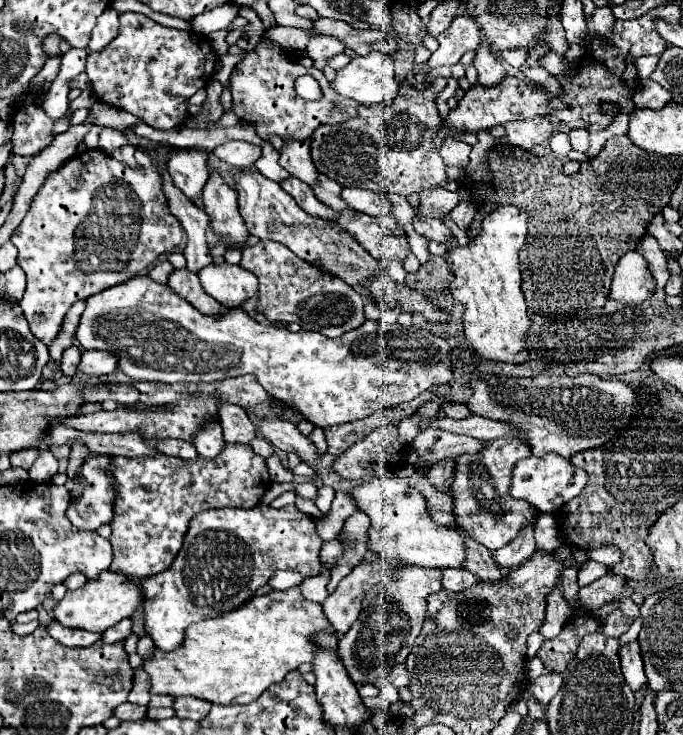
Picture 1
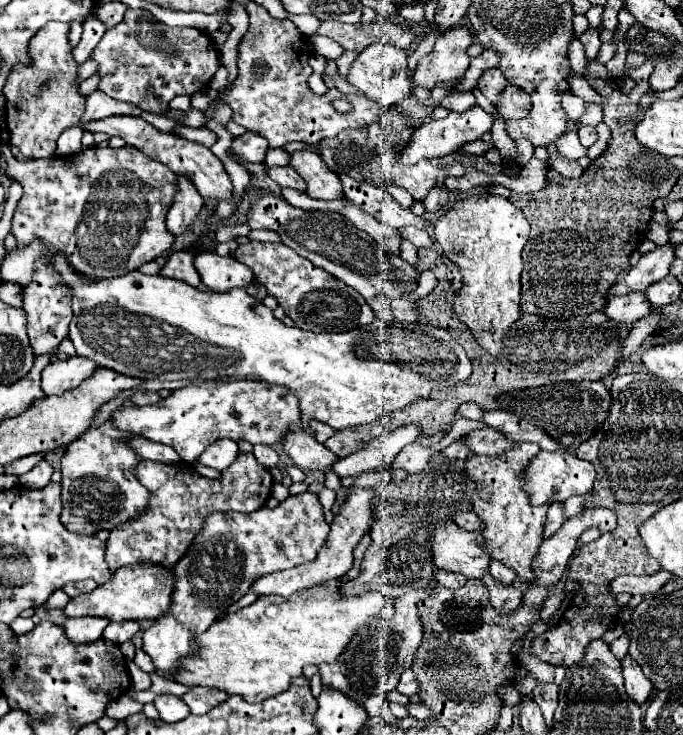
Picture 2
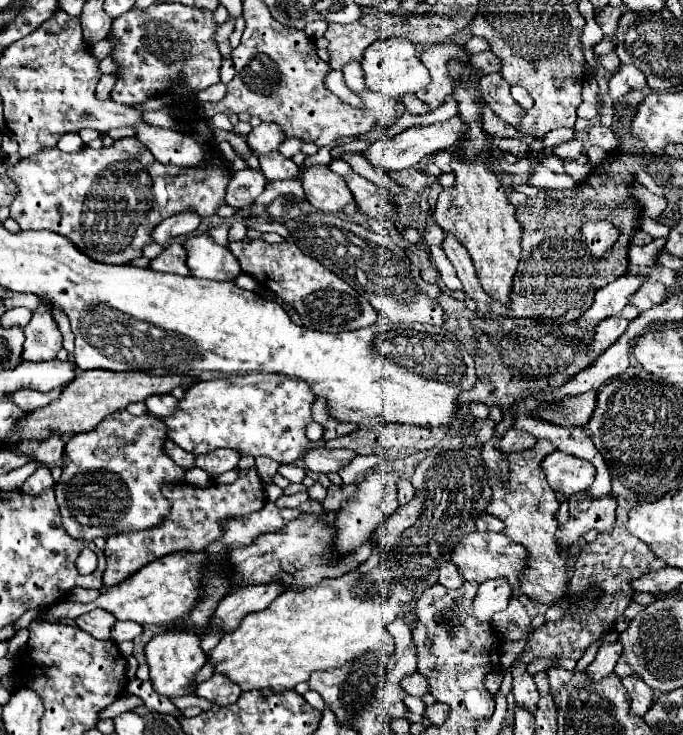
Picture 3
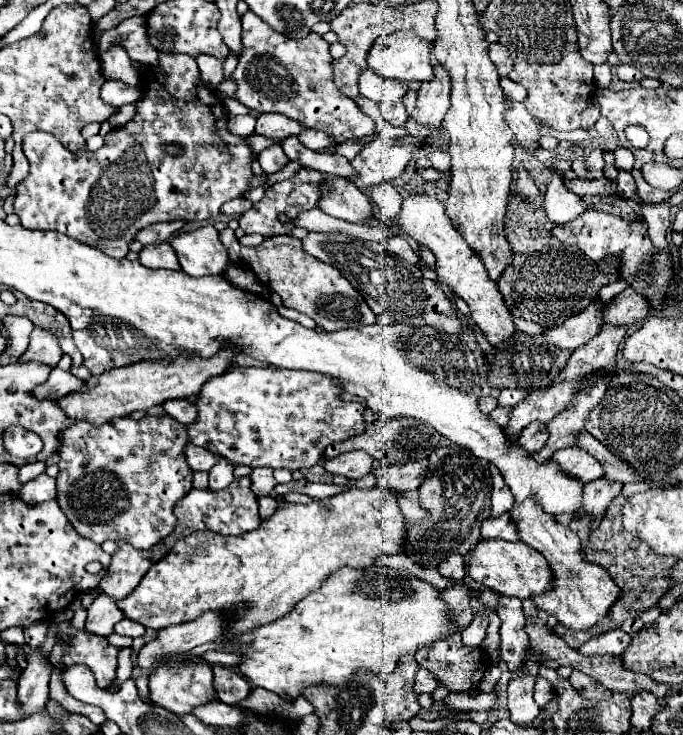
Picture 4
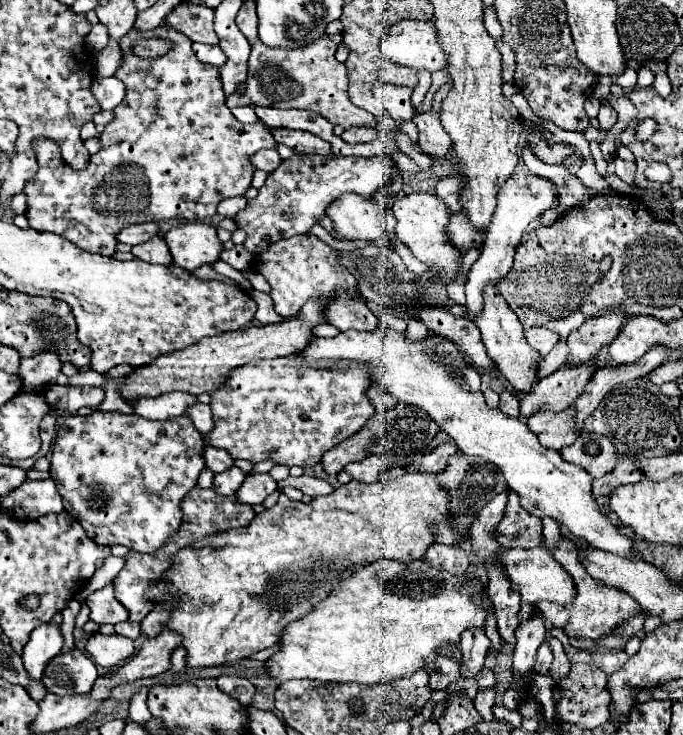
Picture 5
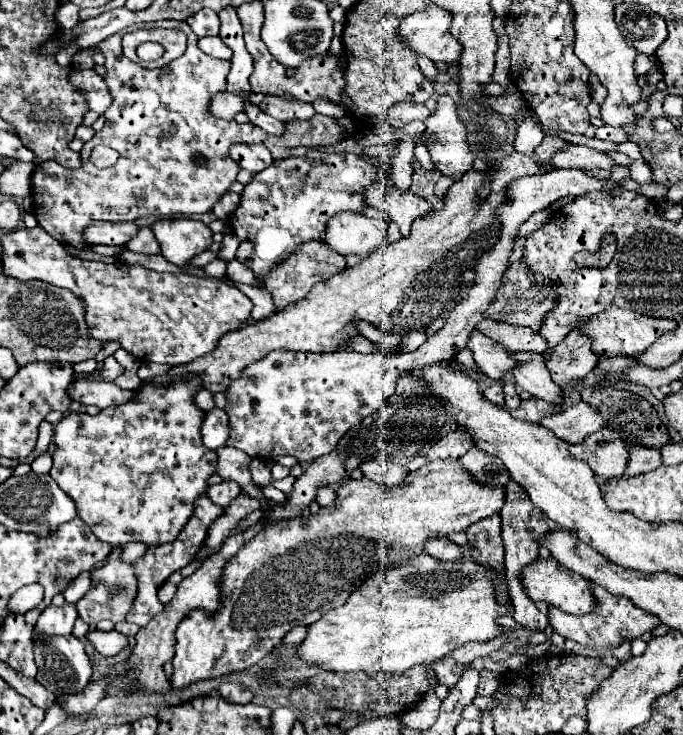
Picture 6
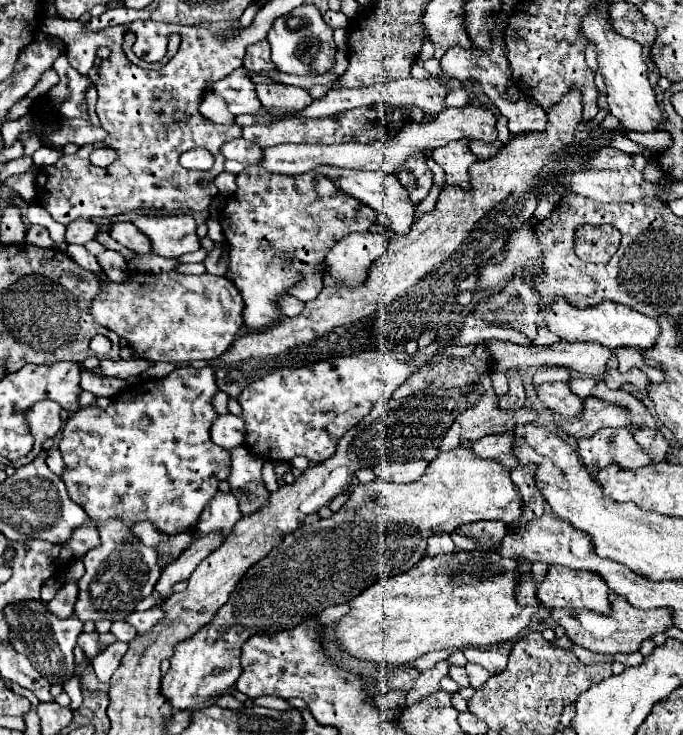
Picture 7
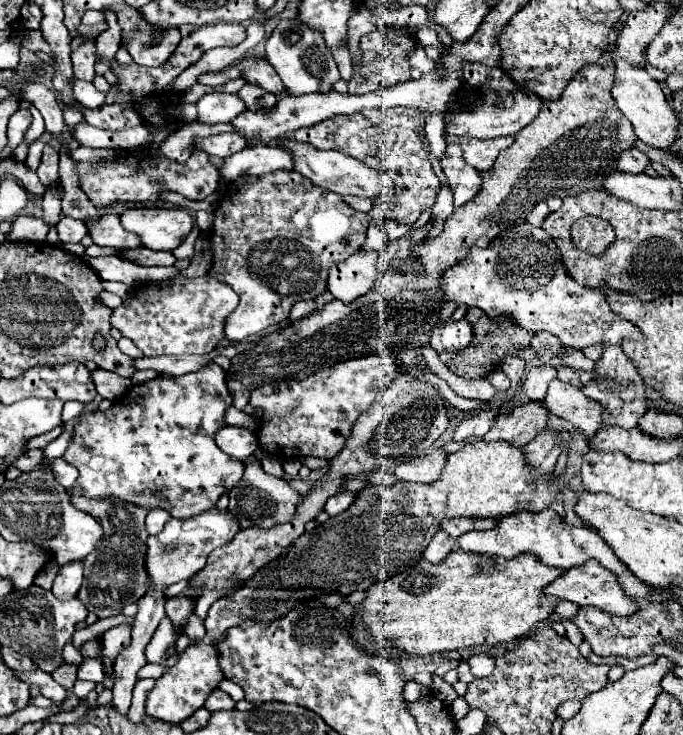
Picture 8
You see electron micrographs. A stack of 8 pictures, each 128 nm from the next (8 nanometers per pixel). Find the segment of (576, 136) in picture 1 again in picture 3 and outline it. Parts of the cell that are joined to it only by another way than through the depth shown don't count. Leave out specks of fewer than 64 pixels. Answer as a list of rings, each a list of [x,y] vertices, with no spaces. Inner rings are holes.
[[[592,126],[588,130],[588,142],[594,146],[600,146],[606,152],[612,152],[618,146],[618,140],[614,136],[614,132],[606,126]]]

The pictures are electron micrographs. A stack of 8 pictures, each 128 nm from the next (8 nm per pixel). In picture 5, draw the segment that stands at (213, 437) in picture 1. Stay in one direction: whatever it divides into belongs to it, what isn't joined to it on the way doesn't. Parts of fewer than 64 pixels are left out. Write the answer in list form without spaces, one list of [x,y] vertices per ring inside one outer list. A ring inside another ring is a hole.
[[[234,466],[232,470],[226,470],[224,474],[216,474],[212,490],[214,490],[218,496],[222,496],[222,498],[232,496],[232,494],[240,488],[240,484],[244,482],[244,478],[246,478],[246,474],[244,474],[240,468]]]

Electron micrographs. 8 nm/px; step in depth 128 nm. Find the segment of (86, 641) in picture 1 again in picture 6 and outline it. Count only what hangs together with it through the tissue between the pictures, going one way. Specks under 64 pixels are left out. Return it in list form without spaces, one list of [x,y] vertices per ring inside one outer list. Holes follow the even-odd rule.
[[[112,548],[112,552],[106,556],[106,564],[102,568],[94,568],[90,570],[92,574],[92,584],[88,588],[88,592],[80,598],[80,602],[76,602],[78,608],[78,616],[86,622],[86,624],[98,624],[100,620],[112,620],[122,622],[128,614],[128,610],[134,604],[136,598],[136,586],[138,586],[138,576],[136,576],[136,568],[132,562],[124,562],[122,560],[122,548]]]

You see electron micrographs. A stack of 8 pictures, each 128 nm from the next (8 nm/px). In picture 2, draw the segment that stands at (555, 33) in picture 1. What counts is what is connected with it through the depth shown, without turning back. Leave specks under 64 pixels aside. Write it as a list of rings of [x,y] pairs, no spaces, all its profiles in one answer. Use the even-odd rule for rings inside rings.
[[[574,38],[568,46],[568,54],[570,54],[570,66],[576,74],[586,74],[588,70],[588,58],[586,58],[586,52],[584,52],[584,46],[580,42],[580,38]]]

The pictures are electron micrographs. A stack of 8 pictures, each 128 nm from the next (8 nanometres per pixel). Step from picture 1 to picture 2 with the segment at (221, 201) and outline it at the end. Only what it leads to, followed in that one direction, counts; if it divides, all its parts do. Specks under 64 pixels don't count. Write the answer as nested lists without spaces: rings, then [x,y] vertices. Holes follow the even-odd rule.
[[[108,116],[108,118],[102,118],[102,120],[90,120],[90,122],[86,122],[84,130],[106,132],[110,136],[120,136],[130,146],[136,146],[138,150],[142,150],[148,158],[166,164],[174,174],[186,176],[198,188],[202,198],[228,200],[232,196],[232,182],[230,182],[230,178],[224,170],[224,164],[210,152],[210,148],[206,148],[202,144],[180,138],[174,132],[160,132],[158,128],[154,128],[152,124],[148,124],[146,120],[136,118],[136,116]]]

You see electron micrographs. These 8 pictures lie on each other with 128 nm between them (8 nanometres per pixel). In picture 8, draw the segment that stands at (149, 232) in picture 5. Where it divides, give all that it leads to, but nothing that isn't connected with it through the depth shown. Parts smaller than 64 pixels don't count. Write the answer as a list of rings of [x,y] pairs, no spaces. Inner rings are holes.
[[[64,216],[56,224],[56,230],[58,230],[58,236],[64,244],[66,242],[80,242],[88,234],[88,228],[82,220],[74,220],[74,218],[68,218],[68,216]]]

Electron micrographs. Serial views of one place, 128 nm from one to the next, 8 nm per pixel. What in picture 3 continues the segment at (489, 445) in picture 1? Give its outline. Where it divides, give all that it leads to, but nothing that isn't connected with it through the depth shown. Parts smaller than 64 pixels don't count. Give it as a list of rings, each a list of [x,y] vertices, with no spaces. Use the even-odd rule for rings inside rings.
[[[538,440],[536,446],[530,450],[508,454],[510,482],[502,484],[498,478],[490,476],[488,482],[490,482],[494,494],[492,494],[488,512],[506,524],[504,534],[508,538],[526,546],[526,550],[530,552],[530,566],[524,572],[524,576],[520,578],[520,582],[522,582],[520,590],[524,594],[540,606],[558,606],[558,604],[566,602],[564,614],[590,614],[592,610],[596,610],[602,590],[598,586],[588,586],[588,590],[580,596],[580,602],[578,602],[578,598],[570,598],[570,578],[566,576],[570,554],[556,540],[556,532],[558,532],[560,524],[556,522],[554,514],[560,504],[558,504],[554,490],[548,486],[548,480],[546,480],[546,474],[542,468],[542,460],[548,454],[552,454],[554,450],[556,450],[556,446],[550,440]]]

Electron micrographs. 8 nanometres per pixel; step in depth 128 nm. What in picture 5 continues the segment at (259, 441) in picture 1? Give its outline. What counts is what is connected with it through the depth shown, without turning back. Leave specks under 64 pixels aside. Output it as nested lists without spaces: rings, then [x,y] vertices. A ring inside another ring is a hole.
[[[248,474],[242,482],[240,490],[236,492],[236,498],[240,504],[262,504],[266,496],[276,492],[276,482],[270,478],[270,474]]]

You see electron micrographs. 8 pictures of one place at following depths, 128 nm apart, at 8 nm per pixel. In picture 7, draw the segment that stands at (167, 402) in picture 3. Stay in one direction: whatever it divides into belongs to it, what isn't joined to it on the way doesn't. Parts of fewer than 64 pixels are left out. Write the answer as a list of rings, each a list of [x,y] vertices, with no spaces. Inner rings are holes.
[[[218,416],[210,428],[212,442],[222,446],[224,450],[234,450],[238,446],[246,446],[246,424],[242,416]]]

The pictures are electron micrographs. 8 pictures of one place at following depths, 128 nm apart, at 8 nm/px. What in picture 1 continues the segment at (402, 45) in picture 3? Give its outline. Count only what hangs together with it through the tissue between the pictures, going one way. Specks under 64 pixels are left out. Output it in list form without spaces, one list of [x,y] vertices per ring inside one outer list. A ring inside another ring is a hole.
[[[370,52],[366,56],[354,56],[348,66],[338,70],[336,80],[330,82],[332,88],[336,92],[340,92],[342,96],[354,98],[356,102],[370,106],[370,104],[384,104],[384,106],[392,106],[394,98],[398,96],[400,84],[394,78],[394,60],[390,54],[382,54],[382,52]]]

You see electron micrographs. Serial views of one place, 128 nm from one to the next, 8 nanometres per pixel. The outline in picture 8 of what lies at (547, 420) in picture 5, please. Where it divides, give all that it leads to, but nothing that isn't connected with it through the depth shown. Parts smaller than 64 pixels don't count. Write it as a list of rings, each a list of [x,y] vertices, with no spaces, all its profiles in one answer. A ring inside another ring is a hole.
[[[604,344],[604,350],[602,350],[600,360],[596,362],[594,374],[596,374],[596,378],[590,380],[582,388],[582,392],[588,398],[598,400],[608,410],[608,424],[636,428],[638,418],[648,410],[648,396],[646,396],[646,384],[640,378],[640,374],[636,372],[636,366],[632,364],[632,360],[624,354],[624,350],[620,346]]]

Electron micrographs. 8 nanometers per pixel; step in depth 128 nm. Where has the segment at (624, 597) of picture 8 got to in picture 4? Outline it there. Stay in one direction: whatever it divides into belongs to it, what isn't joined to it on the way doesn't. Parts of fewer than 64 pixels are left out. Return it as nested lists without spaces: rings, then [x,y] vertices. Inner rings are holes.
[[[480,540],[476,548],[470,552],[468,558],[468,574],[470,578],[484,586],[492,588],[498,594],[506,596],[516,596],[520,600],[528,600],[536,594],[546,594],[552,590],[552,568],[548,566],[546,558],[538,552],[532,550],[524,542],[506,542],[506,540]]]

